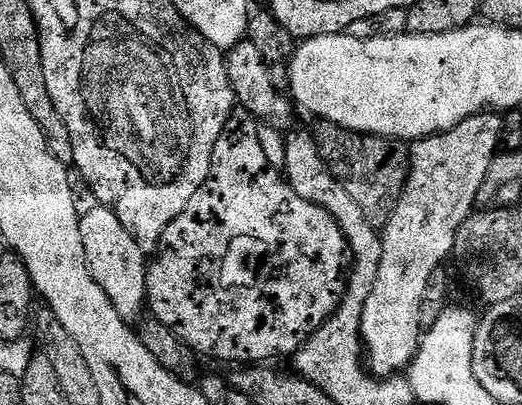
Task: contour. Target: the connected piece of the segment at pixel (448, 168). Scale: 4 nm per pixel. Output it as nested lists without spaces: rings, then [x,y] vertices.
[[[498,112],[478,113],[462,121],[456,129],[436,133],[434,137],[424,137],[410,146],[411,171],[407,174],[407,186],[389,223],[382,230],[381,267],[377,271],[377,283],[373,283],[373,291],[365,305],[361,323],[366,364],[370,372],[380,379],[402,374],[419,351],[425,287],[429,287],[433,271],[444,268],[443,260],[454,254],[457,231],[476,208],[489,163],[493,163],[501,149],[503,123],[504,118]]]

